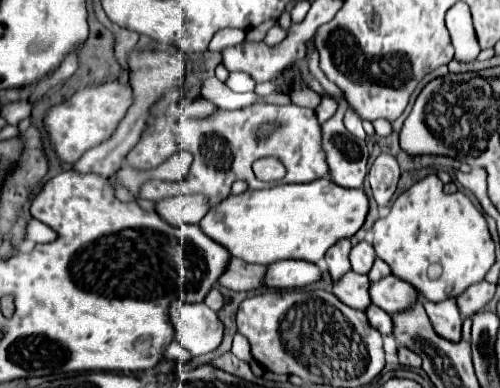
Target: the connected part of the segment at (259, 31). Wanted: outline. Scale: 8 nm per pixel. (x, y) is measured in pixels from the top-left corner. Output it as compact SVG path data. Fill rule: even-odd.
M273 20L273 22L263 22L261 26L255 26L253 30L247 32L245 42L263 42L265 36L267 36L267 32L269 32L269 28L273 28L275 24L277 24L277 20Z

